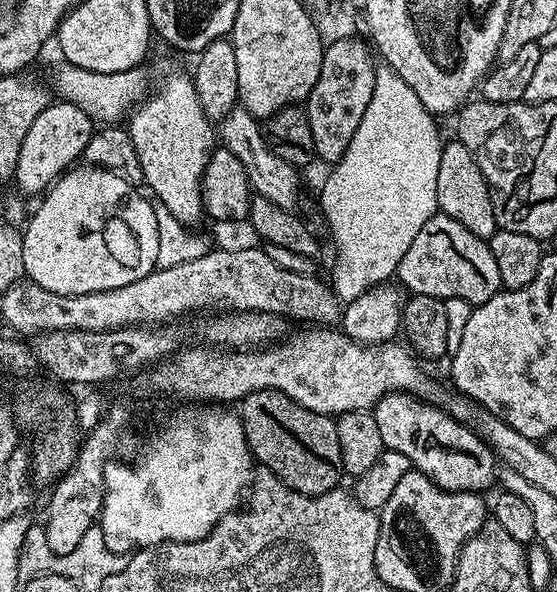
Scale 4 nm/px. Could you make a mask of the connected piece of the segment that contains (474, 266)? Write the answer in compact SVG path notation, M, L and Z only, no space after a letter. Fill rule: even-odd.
M440 212L433 214L431 220L419 228L419 236L415 236L411 248L403 252L403 260L395 267L395 274L401 277L400 285L413 294L442 300L458 298L467 300L473 307L482 306L503 289L499 264L495 264L495 256L491 256L488 241L463 228L459 220Z

